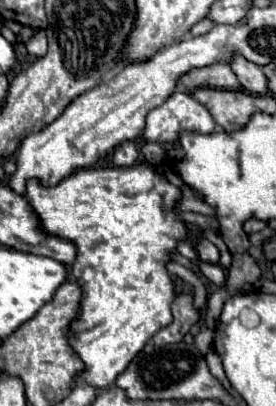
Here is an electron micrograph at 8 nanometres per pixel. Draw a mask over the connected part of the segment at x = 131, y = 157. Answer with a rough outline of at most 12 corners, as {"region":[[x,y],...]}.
{"region":[[123,141],[115,147],[113,163],[129,167],[137,161],[135,141]]}

